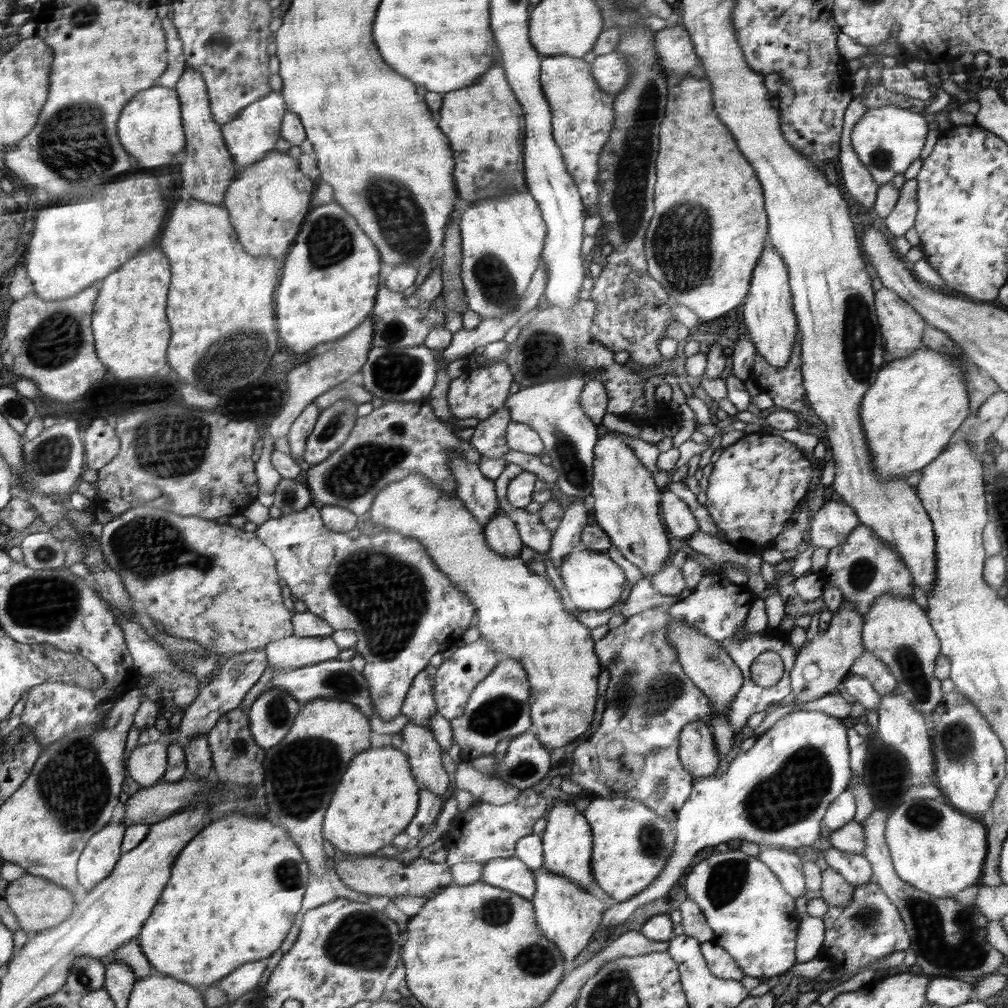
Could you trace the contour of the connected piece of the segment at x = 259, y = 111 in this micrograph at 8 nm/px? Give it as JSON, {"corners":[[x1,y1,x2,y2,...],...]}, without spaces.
{"corners":[[273,92,249,104,242,109,241,115,236,120,223,125,226,146,237,160,240,171,264,160,272,150,275,150,274,147,281,138,281,124,286,112,288,112,288,107,284,95,281,92]]}

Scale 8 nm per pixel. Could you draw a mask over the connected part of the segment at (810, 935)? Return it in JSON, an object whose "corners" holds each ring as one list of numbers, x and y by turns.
{"corners":[[805,913,800,920,797,934,797,963,806,963,816,958,822,948,825,924,822,917,812,917]]}

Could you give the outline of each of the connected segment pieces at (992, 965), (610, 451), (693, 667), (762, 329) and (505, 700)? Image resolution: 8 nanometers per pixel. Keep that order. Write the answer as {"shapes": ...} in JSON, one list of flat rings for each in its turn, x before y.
{"shapes":[[[879,808,863,820,866,848,863,855,870,862,872,880,878,883,882,890,897,906,905,921,908,933,911,935,912,952,916,954,916,964,922,968,928,977,962,978,984,977,998,970,1004,960,1002,951,994,950,989,944,985,926,990,922,972,904,957,902,956,899,938,898,912,886,902,879,893,866,892,854,885,841,885,829,888,825,889,814]],[[610,430,598,441,593,462,593,492,591,494,591,512,605,534,612,539,612,544,618,548,622,556,636,566,644,577,652,578,660,572,660,568,668,560,670,542,666,528,660,520,660,492,654,486,652,474,642,466,636,458,634,450,622,439,612,435]],[[670,622,670,630,666,630,666,639,676,647,681,666,692,681,704,691,714,706,716,716,709,722,715,737,716,746,723,759,734,744,734,731,725,715,727,708,731,705,734,697,737,696,741,686,744,684,744,675,741,669,730,658,728,651,721,646,717,640,706,638,698,630,684,626,682,622]],[[767,242,766,254,761,254,758,270,754,270,754,286,750,288,750,298,743,302,743,319,747,336,756,347,757,353,766,358,774,367,784,368,789,364,793,354,796,338,796,317,792,312,792,297,788,288,788,265,777,253,770,242]],[[504,659,473,690,464,713,450,721,453,742,461,748,462,763,471,763,478,756,491,754,503,738,514,738,531,725,529,675,523,663]]]}

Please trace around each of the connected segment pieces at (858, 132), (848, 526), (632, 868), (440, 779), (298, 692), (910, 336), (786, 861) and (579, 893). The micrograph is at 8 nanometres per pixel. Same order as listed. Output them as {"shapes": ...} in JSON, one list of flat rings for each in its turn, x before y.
{"shapes":[[[882,106,867,109,867,112,857,120,850,135,850,144,859,161,881,187,892,183,892,178,896,174,902,174,920,156,922,146,927,142,926,134,929,134,928,124,922,114,916,114,916,111,905,107]],[[830,501,818,510,810,528,814,549,832,549,842,543,860,525,857,512,844,502]],[[592,797,583,812,592,827,592,871,598,886,617,902,641,893,659,878,676,847,674,826,659,817,645,802,626,797]],[[408,723,401,734,404,751,420,787,442,796,450,778,442,765,442,750,433,733,426,727]],[[332,658,302,668,295,668,291,671,282,671,274,675,267,684,267,687,268,685,287,690,301,703,302,707,306,703,318,698,334,698,342,702,352,703,368,718,371,718,370,716,376,712,376,707,374,707,374,702,369,690,369,683,366,682,361,671,353,669,353,665,350,661]],[[892,289,878,290,876,299,888,362,904,358,922,347,923,330,928,326,923,316]],[[766,846,755,857,766,863,766,866,769,866,769,869,778,877,790,896,795,899,799,896,807,897,803,873,804,862,796,853,790,853,787,849]],[[544,868,536,872,536,885,536,893,531,902,536,911,538,926,545,937,561,950,566,962,572,964,601,924,602,917,607,911,606,904,587,890,582,890,580,885,569,878,561,877]]]}

